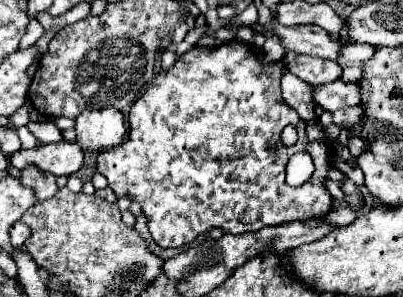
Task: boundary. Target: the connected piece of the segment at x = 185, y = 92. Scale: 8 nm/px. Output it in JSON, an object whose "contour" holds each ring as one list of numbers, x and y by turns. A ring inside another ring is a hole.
{"contour":[[230,40,230,42,224,42,216,48,198,48,194,46,192,50,188,50,182,60,176,60,176,64,168,70,168,72,160,72,152,82,150,86,146,88,146,92,134,102,132,110,130,110,130,116,128,116,128,124,130,124,130,132,128,132,128,138,126,142,106,150,106,152,100,152,98,154,98,172,102,176,106,176,108,180,108,186,114,190,114,194,118,198,128,198,128,200,136,200,142,208,142,214,146,216,148,220,148,230,154,238,154,242,162,248,180,248,188,242,194,242,200,234,212,230,212,228,220,228,222,232,228,232,228,234,244,234,244,232,256,232,264,226,278,226,278,224,286,224,286,222,292,222,292,220,300,220,300,222,306,222,306,220,314,220,314,218,326,218,330,212,332,212,332,204,334,204,334,198,332,194,326,190,324,186,324,180,328,178,328,172,332,168,330,164,330,158,334,156,334,142,328,140,328,138,320,138,320,140,314,140,310,142,308,136,306,136,306,122,296,114,294,108,290,108,286,104,286,100,282,98,282,88,280,88,280,80,282,80,282,74,286,72,286,64,280,60,280,62,272,62,272,64,264,64,260,60,260,56,256,54,254,46,250,46,248,42,244,40],[288,124,294,124,296,130,298,130,298,142,294,146,284,146,282,138,280,138,280,132,288,126],[266,144,272,144,276,148,276,154,272,154],[306,150,312,160,314,160,314,174,298,188,292,188,286,184,286,164,290,160,292,154,296,152,302,152]]}

